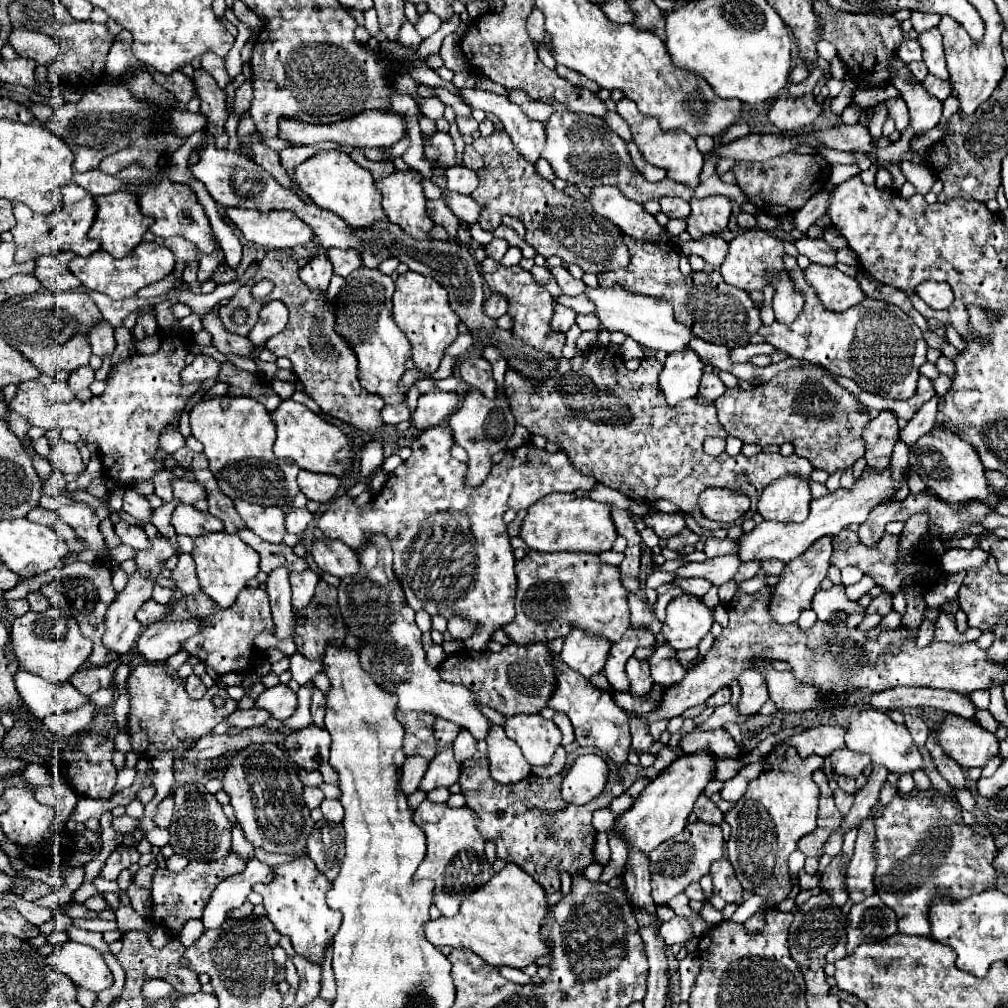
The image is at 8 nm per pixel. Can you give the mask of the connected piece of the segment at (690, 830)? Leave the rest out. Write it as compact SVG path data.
M694 822L684 828L682 834L662 842L658 850L652 850L650 854L650 874L652 874L652 898L656 904L668 904L670 898L684 892L692 882L700 882L702 876L708 874L710 864L720 860L724 856L722 848L722 830L716 824L706 822Z

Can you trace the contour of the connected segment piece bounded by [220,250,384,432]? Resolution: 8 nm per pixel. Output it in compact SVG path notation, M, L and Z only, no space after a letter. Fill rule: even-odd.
M268 250L266 256L258 262L256 274L252 280L248 280L240 290L230 298L226 306L220 308L220 320L226 326L228 332L234 332L238 336L248 336L250 332L250 304L254 304L252 298L252 284L258 280L272 280L274 290L266 300L280 300L290 310L290 318L286 328L268 340L268 350L276 356L284 356L292 362L292 370L296 372L298 380L306 386L306 394L318 404L322 414L338 418L350 426L354 426L360 432L376 432L384 420L380 416L384 402L382 398L362 392L358 384L358 360L348 346L344 338L340 338L334 332L334 314L332 314L332 302L326 304L326 296L320 292L310 292L302 280L298 278L298 262L284 250ZM236 308L248 310L248 320L244 326L234 326L230 320L230 314Z

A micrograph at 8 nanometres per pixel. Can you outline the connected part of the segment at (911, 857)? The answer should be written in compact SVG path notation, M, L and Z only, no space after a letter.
M936 788L920 790L916 796L908 800L896 796L888 806L874 806L872 810L878 810L878 814L872 816L876 828L874 886L876 886L876 894L882 896L882 902L896 912L898 932L930 936L928 912L934 898L962 900L972 894L984 892L996 880L994 878L996 872L992 868L992 860L996 856L994 836L980 836L972 828L968 828L962 820L962 806L950 800L948 796L940 794Z

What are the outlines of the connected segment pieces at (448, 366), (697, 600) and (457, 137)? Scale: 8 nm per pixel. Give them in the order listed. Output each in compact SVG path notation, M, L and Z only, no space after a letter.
M444 356L440 368L438 368L434 374L430 374L430 378L440 380L440 378L448 378L448 376L452 376L454 366L456 366L456 360L458 360L458 356Z
M680 594L666 608L666 620L662 624L662 634L674 650L694 648L710 632L714 624L712 610L702 602L700 596Z
M455 121L450 123L449 134L454 141L454 146L455 146L455 150L456 150L455 165L461 165L463 155L464 155L465 143L464 143L461 135L459 134L458 126Z

